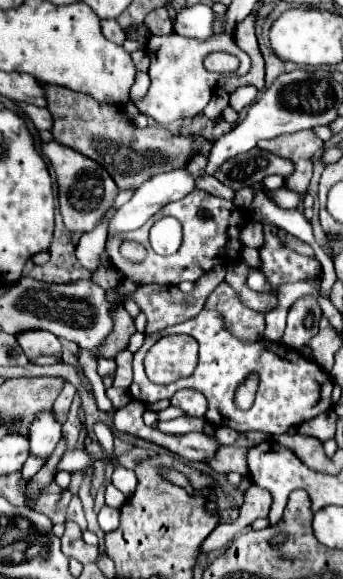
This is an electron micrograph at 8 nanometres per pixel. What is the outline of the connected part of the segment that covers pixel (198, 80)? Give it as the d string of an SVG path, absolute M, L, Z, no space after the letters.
M179 34L151 36L149 44L147 44L147 54L151 58L151 66L149 66L151 86L149 86L149 92L145 94L145 98L141 98L139 102L133 102L139 110L139 114L145 114L145 116L153 118L161 126L167 126L175 120L193 118L193 116L201 114L203 108L213 98L213 94L217 90L217 82L221 78L221 74L207 72L205 66L203 66L203 58L211 52L227 52L227 54L237 56L241 64L233 72L235 76L243 76L243 74L249 72L249 66L251 66L249 56L243 50L239 50L239 46L235 44L233 38L229 38L225 34L219 36L219 38L211 38L207 42L199 42L199 40L193 40L193 38L183 38Z

